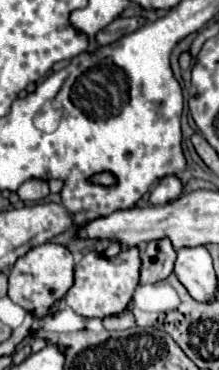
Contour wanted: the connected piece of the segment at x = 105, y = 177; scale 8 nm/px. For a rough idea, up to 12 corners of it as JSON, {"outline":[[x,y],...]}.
{"outline":[[109,171],[91,175],[91,183],[111,187],[117,183]]}

